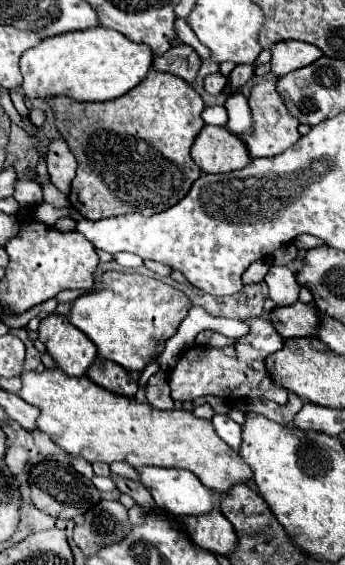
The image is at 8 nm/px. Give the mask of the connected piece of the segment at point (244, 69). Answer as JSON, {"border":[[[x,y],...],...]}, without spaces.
{"border":[[[241,64],[241,66],[235,66],[233,72],[229,74],[229,82],[231,82],[231,90],[235,88],[241,88],[249,78],[253,76],[253,66],[251,64]]]}

